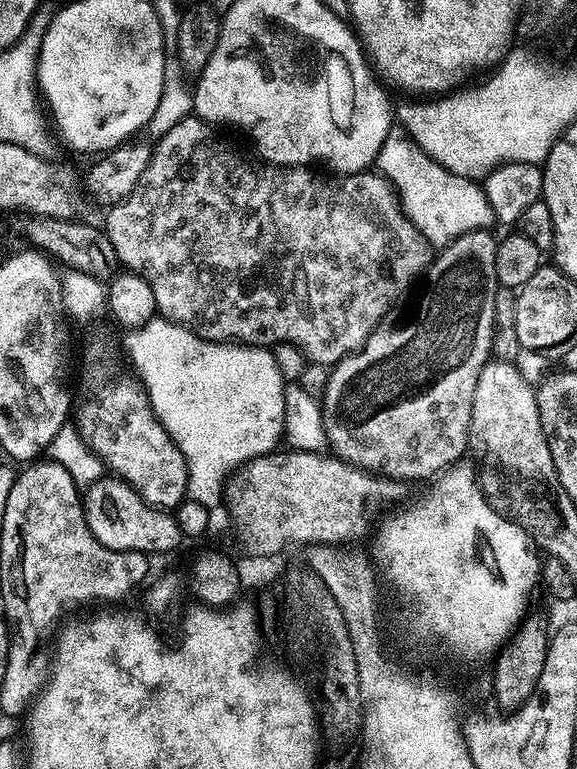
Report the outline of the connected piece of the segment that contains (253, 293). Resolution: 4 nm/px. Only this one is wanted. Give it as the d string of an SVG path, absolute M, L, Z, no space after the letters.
M190 115L178 122L174 130L166 130L166 134L159 137L152 152L150 166L146 166L146 174L142 174L138 186L134 186L126 199L107 209L108 221L102 224L102 228L113 244L116 260L124 263L121 265L127 271L138 274L150 286L150 290L154 290L156 310L163 319L184 325L203 340L222 345L231 342L236 346L293 344L311 363L334 366L366 343L369 334L377 331L379 324L376 323L387 314L388 307L415 282L419 272L421 275L427 269L430 263L429 245L408 221L391 185L375 171L355 172L354 175L339 180L327 175L315 176L312 173L315 171L304 166L269 166L255 159L247 160L242 153L235 152L226 141L219 140L212 132L215 132L213 125L205 124L195 115Z

